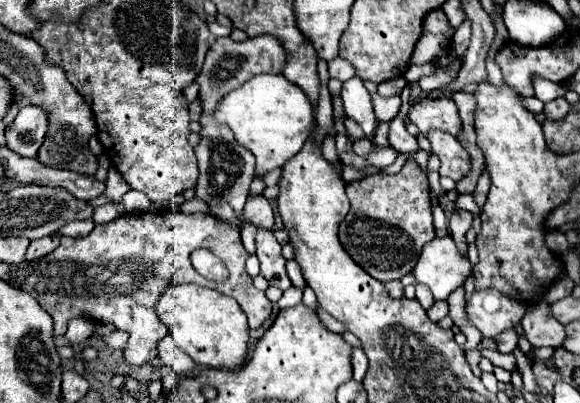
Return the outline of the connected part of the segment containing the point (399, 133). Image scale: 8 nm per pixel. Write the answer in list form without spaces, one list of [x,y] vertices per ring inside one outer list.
[[[407,84],[400,94],[402,104],[399,113],[396,118],[390,122],[390,132],[388,132],[388,140],[390,140],[390,146],[396,148],[398,152],[414,152],[418,150],[418,144],[416,144],[416,136],[408,134],[406,130],[404,118],[409,110],[409,98],[411,90],[410,85]]]

